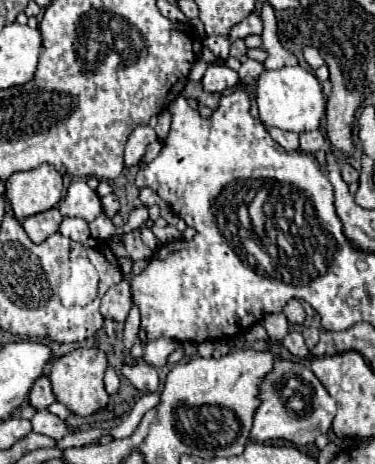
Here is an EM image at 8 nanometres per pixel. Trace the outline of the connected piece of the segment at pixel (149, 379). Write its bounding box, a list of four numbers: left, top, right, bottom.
[122,362,158,392]

